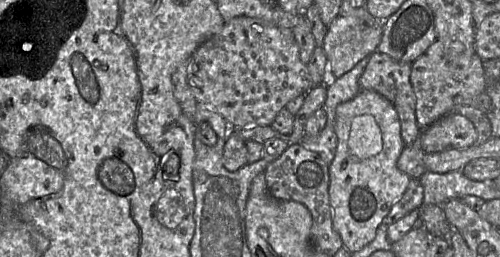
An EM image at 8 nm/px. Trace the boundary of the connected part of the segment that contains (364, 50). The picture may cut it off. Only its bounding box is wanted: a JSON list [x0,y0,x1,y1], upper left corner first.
[323,16,383,79]

